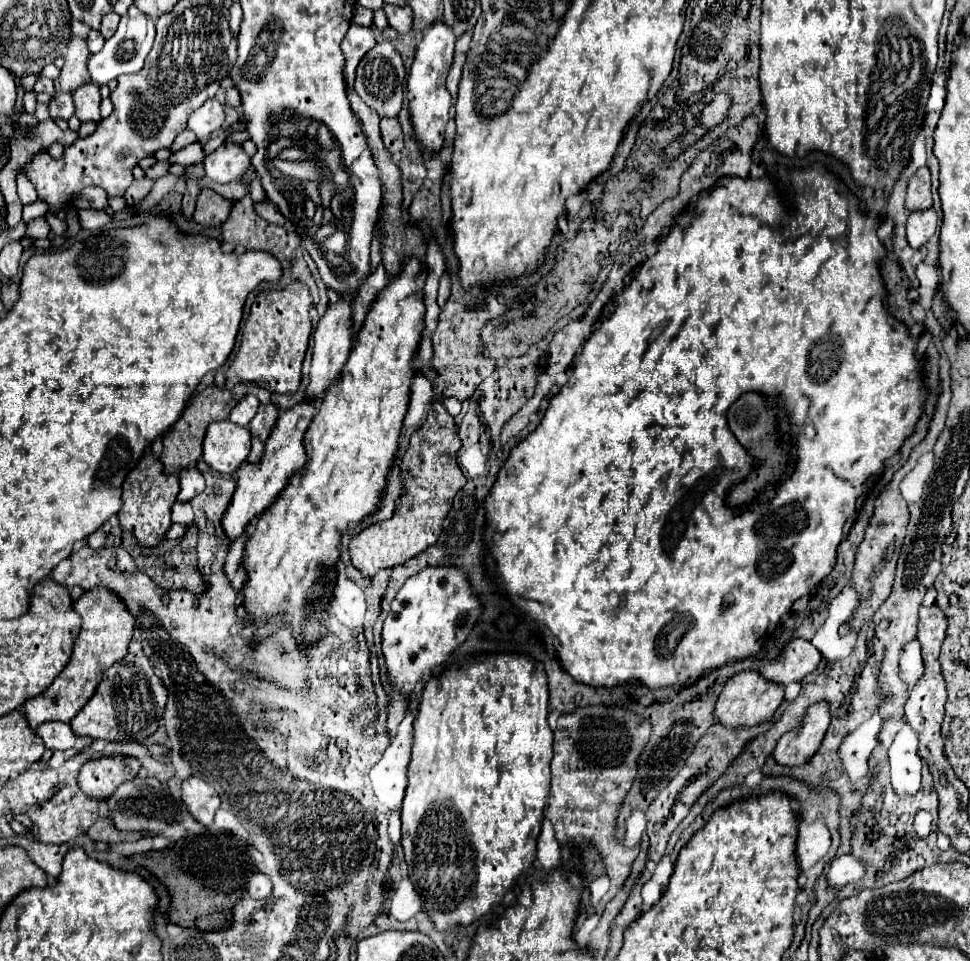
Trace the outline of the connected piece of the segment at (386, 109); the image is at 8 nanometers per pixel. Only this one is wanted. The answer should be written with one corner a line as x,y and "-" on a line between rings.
384,40
378,42
372,52
368,52
368,56
364,56
364,60
360,60
358,70
356,70
356,92
358,96
370,106
376,108
376,112
380,116
390,116
396,118
400,108
402,108
402,98
404,98
404,80
406,80
406,72
404,72
404,64
402,64
402,56
398,54
398,50
394,48
392,42

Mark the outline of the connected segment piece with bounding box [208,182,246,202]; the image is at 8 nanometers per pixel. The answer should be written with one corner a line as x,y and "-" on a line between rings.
212,182
212,186
208,186
210,190
214,190
216,194
220,194
220,196
224,196
226,200
238,200
238,198
242,198
242,196
246,196
246,186
242,186
242,184
226,184
226,186
220,186
220,184
214,184

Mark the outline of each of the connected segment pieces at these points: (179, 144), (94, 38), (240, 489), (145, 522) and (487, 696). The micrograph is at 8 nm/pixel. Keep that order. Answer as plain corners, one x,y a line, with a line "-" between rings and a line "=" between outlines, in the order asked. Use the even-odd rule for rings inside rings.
186,128
186,132
182,132
180,136
176,136
176,140
174,140
174,144
172,144
172,152
180,150
180,148
184,148
184,146
188,146
188,144
196,142
196,140
198,140
198,138
196,138
196,134
194,134
192,130
188,130
188,128
=
90,30
88,38
86,38
86,44
88,44
90,52
100,52
100,48
104,46
104,38
100,36
98,30
=
302,402
302,404
282,412
276,428
272,430
270,438
266,440
264,454
256,462
256,466
252,466
250,462
240,464
240,468
236,470
236,474
238,474
236,492
232,494
232,500
222,516
222,528
224,528
224,534
228,540
236,540
238,536
242,536
246,526
252,524
266,508
270,508
276,502
280,492
286,488
288,480
304,466
306,452
304,452
302,438
308,430
308,424
314,418
314,414
316,414
316,406
310,402
306,402
306,404
=
148,448
144,452
144,456
140,458
140,462
136,464
136,468
126,476
122,488
124,488
124,492
122,492
124,504
118,512
122,530
132,530
134,536
138,538
138,542
144,546
156,546
160,542
160,538
172,526
170,508
178,496
178,476
176,474
166,476
160,460
=
496,654
496,656
482,656
478,660
466,660
466,662
460,662
460,664
454,664
450,666
444,674
436,676
436,678
430,678
426,682
426,688
424,688
424,694
422,694
422,702
420,702
420,710
418,710
418,716
414,720
414,744
412,744
412,758
410,758
410,764
408,764
408,786
406,786
406,796
404,796
404,802
402,802
402,848
404,848
404,860
406,860
406,866
408,866
408,878
410,882
414,884
416,892
420,894
422,898
422,910
428,912
428,916
432,918
434,922
434,928
440,928
440,930
448,930
448,928
454,928
454,926
470,926
474,920
478,920
480,916
488,914
492,910
494,904
500,904
504,894
514,886
514,882
518,880
518,876
532,866
534,858
536,858
536,840
538,840
538,834
540,834
540,826
542,826
542,818
544,818
544,806
546,806
546,798
548,798
548,792
550,792
550,760
552,760
552,730
546,722
548,718
548,680
546,680
546,672
544,672
544,666
540,662
534,662
532,658
528,656
518,656
518,654

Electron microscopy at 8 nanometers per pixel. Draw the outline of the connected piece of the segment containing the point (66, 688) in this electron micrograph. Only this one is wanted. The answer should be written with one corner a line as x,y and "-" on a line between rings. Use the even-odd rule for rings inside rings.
92,588
84,592
78,600
74,600
74,610
82,616
82,628
74,638
70,662
40,696
28,700
22,706
32,728
50,720
70,722
92,698
96,686
104,678
106,668
110,668
110,664
122,660
128,654
128,644
134,632
134,620
126,604
114,592
108,592
106,588

